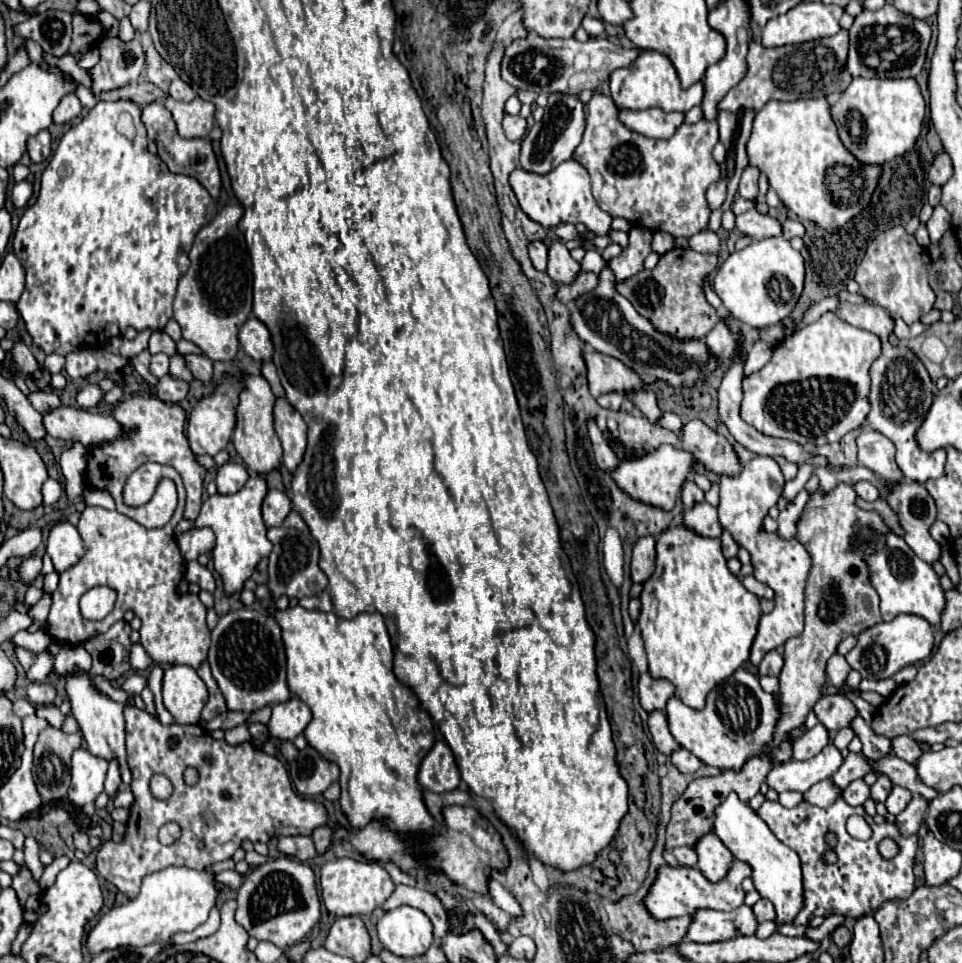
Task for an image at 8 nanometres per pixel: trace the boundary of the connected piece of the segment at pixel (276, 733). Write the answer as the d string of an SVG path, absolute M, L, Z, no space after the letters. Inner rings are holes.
M291 697L287 703L273 705L273 715L269 721L269 735L281 741L293 741L311 721L311 709L299 701L299 697Z

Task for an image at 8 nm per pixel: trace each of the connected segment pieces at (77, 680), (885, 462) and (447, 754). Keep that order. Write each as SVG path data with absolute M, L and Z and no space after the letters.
M79 671L79 673L65 673L65 691L71 701L73 717L77 719L83 739L87 741L87 747L93 755L113 759L117 757L121 763L121 777L123 783L131 783L131 771L127 769L125 763L125 719L123 719L123 705L111 701L107 695L99 693L93 683L91 683L91 673L89 671Z
M863 425L861 435L857 437L857 447L859 447L859 465L869 467L889 483L903 481L903 473L895 463L895 447L885 435L879 435L879 431Z
M437 741L433 745L433 749L427 753L427 757L421 763L417 779L419 779L421 787L435 791L435 793L453 791L459 785L459 781L461 781L459 769L457 769L455 757L447 743Z

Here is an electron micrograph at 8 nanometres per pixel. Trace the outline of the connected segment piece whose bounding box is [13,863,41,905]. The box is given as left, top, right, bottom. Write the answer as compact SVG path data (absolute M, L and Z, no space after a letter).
M25 863L19 865L19 871L17 871L17 875L13 877L13 889L17 891L21 905L25 905L25 899L27 899L31 893L39 893L39 891L41 891L39 883L33 879L33 873L29 871L29 867L27 867Z

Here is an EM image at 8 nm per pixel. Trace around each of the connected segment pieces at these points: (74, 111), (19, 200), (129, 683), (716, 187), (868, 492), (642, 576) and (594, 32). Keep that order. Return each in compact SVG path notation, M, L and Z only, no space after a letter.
M65 95L63 99L61 99L61 103L57 105L57 109L53 111L53 121L55 123L59 123L59 125L63 125L63 123L69 123L69 121L73 121L75 117L79 117L79 113L81 113L81 103L79 103L79 99L77 99L77 95Z
M21 181L21 183L15 183L15 187L13 187L13 191L11 191L11 201L13 201L13 205L15 205L17 209L21 209L21 207L25 207L25 203L29 201L31 195L33 195L31 183Z
M131 673L131 675L123 681L121 689L123 689L125 693L129 693L129 695L139 695L139 693L145 689L145 685L147 685L147 679L145 679L145 677L141 677L141 675L137 675L137 673Z
M719 179L717 183L713 183L707 189L707 195L705 197L707 197L709 209L719 209L725 203L725 197L727 197L727 181L725 179Z
M859 481L859 483L855 483L855 491L857 491L857 495L859 495L861 499L865 499L865 501L877 501L877 499L879 499L877 487L871 485L869 481Z
M651 535L639 539L633 547L631 557L631 579L635 583L645 583L655 571L655 539Z
M585 17L583 19L583 27L591 37L599 37L605 33L605 23L601 19L593 19L593 17Z

